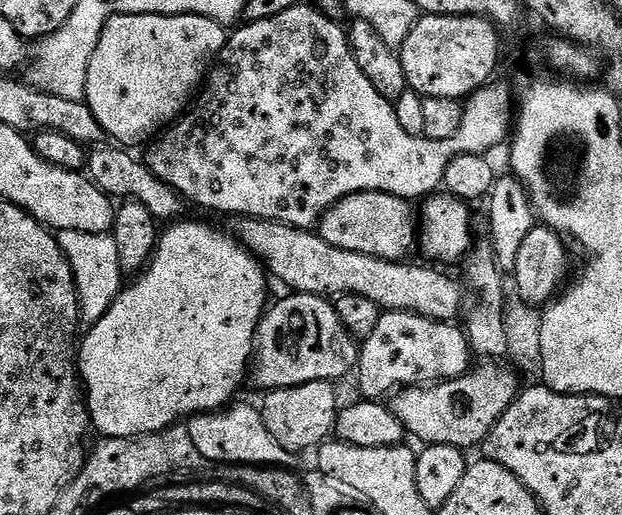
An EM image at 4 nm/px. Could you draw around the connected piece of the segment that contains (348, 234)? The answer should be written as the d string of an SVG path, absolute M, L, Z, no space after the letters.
M360 191L343 197L322 215L319 234L323 241L327 241L327 245L335 245L335 249L351 249L351 253L367 253L380 259L405 261L410 258L409 254L415 251L419 243L419 223L415 218L413 207L414 204L410 200L400 199L382 191Z

